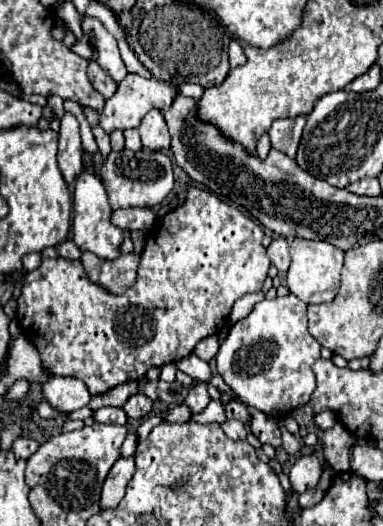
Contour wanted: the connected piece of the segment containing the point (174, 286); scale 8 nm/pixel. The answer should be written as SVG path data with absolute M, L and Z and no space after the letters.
M190 187L184 205L160 217L148 235L138 279L122 295L114 295L92 283L78 259L42 259L38 269L26 273L16 319L22 335L36 345L48 375L76 377L86 383L90 395L104 395L116 385L142 379L150 367L178 363L192 353L200 339L224 327L238 297L260 291L268 277L270 259L262 247L262 227L211 191Z

